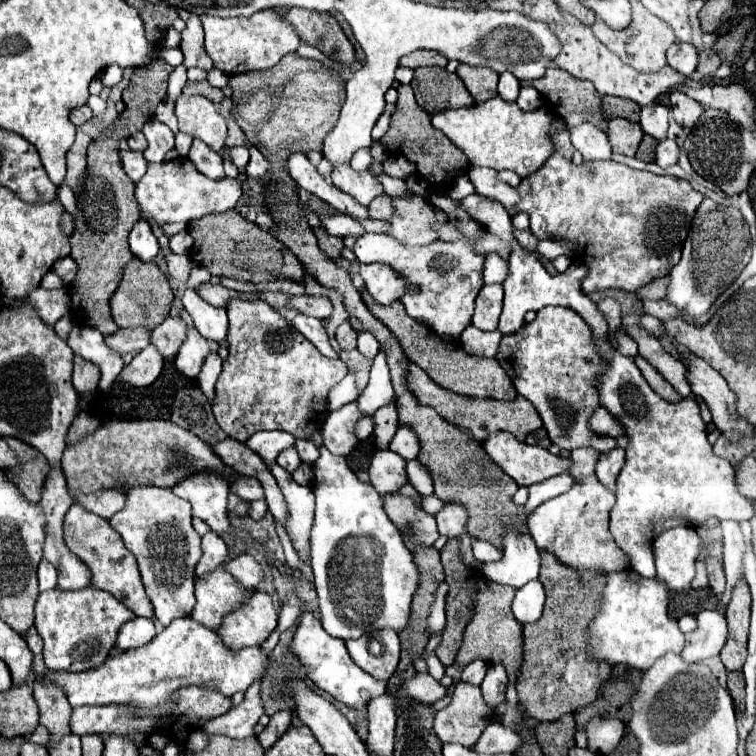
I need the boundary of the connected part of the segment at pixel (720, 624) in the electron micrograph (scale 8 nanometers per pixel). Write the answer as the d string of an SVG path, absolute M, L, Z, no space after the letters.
M703 611L697 617L697 629L687 633L681 657L689 663L719 655L727 639L727 621L719 611Z

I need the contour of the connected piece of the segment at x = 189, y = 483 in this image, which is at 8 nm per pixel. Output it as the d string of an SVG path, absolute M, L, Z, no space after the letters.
M201 471L179 481L171 489L177 497L193 505L193 515L203 519L215 533L229 529L227 519L227 479L217 471Z

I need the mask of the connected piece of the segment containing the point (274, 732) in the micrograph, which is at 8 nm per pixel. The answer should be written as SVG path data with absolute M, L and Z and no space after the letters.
M281 709L275 715L271 715L269 725L257 737L259 743L261 743L261 747L269 749L289 729L289 725L291 725L291 709Z

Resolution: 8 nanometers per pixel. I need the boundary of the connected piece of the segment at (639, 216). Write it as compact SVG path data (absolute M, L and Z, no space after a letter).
M555 151L547 163L537 173L523 179L517 189L511 189L497 177L497 171L487 167L471 167L469 179L477 195L501 203L507 211L515 209L517 213L527 213L531 221L529 229L539 239L575 241L573 261L587 269L587 275L581 281L581 289L585 293L605 291L611 287L621 291L637 291L653 279L665 277L671 267L679 263L681 247L689 233L691 219L703 201L703 195L695 191L685 179L637 171L615 161L585 161L581 167L577 167Z

